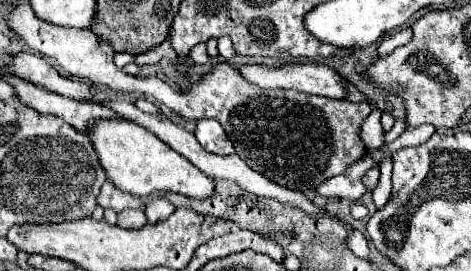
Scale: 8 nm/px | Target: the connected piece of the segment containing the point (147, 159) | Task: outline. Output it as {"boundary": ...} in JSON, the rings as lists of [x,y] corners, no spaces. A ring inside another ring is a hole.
{"boundary":[[[61,99],[59,103],[47,103],[47,107],[45,103],[23,103],[23,105],[39,113],[53,113],[55,117],[61,117],[65,123],[69,123],[77,131],[85,133],[85,127],[87,127],[87,135],[97,151],[99,163],[107,179],[125,193],[131,193],[135,197],[145,197],[155,191],[175,191],[175,193],[189,195],[193,199],[205,199],[213,193],[213,181],[207,175],[203,175],[195,165],[187,163],[183,155],[169,149],[159,137],[151,135],[147,129],[139,127],[137,123],[131,123],[127,119],[111,119],[117,115],[107,107],[103,109],[101,103],[87,105],[87,103],[63,99],[63,111],[61,111]],[[89,119],[95,119],[95,121],[89,121]],[[87,121],[89,125],[85,125]]]}

